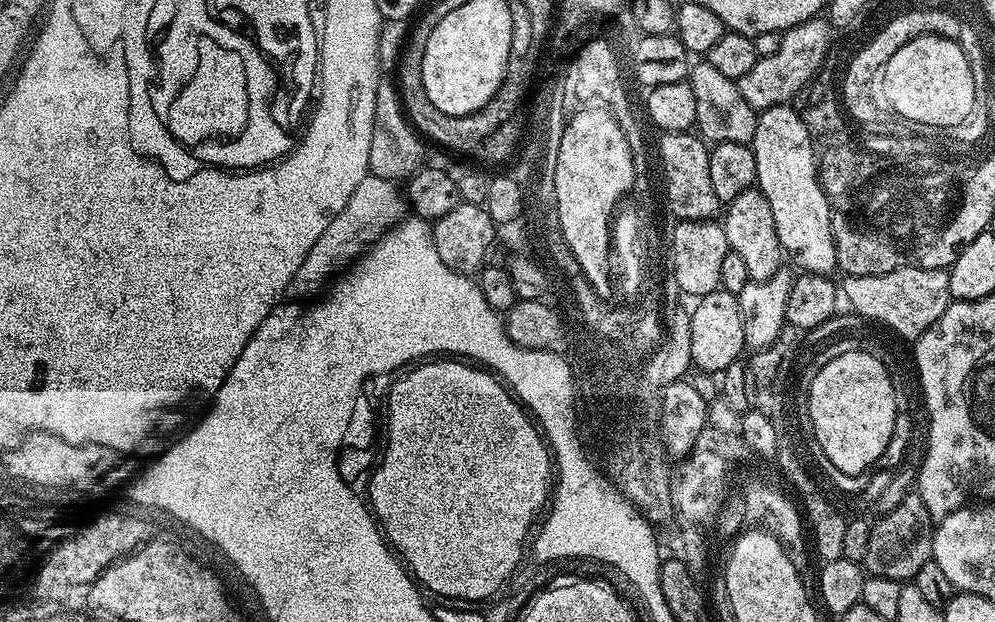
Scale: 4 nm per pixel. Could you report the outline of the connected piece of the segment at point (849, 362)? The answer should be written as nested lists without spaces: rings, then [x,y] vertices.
[[[852,352],[834,359],[825,359],[818,370],[814,386],[808,390],[809,418],[819,446],[826,452],[827,458],[841,471],[845,478],[853,478],[859,472],[875,465],[890,442],[898,407],[896,407],[896,388],[892,373],[886,370],[884,363],[870,352]]]

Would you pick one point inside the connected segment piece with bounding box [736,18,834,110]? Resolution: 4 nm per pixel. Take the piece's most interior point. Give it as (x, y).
(776, 79)

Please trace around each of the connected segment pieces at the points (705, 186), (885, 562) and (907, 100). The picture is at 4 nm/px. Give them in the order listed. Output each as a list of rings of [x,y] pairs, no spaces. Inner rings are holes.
[[[691,131],[666,132],[659,137],[658,153],[660,152],[660,160],[664,163],[668,208],[676,215],[677,221],[710,220],[721,211],[722,201],[718,198],[718,194],[714,194],[714,185],[710,182],[709,151],[709,145]]]
[[[913,490],[894,510],[883,513],[870,530],[870,546],[866,548],[863,567],[873,576],[894,578],[901,582],[915,581],[918,570],[932,559],[934,521],[919,491]]]
[[[919,36],[906,42],[886,62],[884,74],[886,98],[899,119],[913,119],[932,127],[957,126],[975,106],[974,74],[965,49],[945,36]]]

